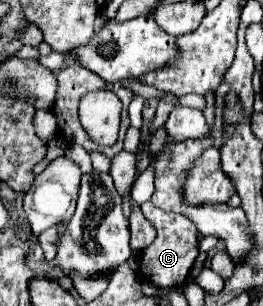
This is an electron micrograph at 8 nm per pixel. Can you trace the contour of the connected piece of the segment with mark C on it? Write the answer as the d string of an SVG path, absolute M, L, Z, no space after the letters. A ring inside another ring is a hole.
M144 202L142 206L144 216L148 218L148 222L158 230L156 240L142 250L142 260L140 260L140 276L142 280L158 286L158 288L168 288L174 284L184 284L190 276L192 264L198 256L198 230L194 228L194 222L184 216L184 214L172 214L172 212L162 212L160 208L154 208L154 204Z

